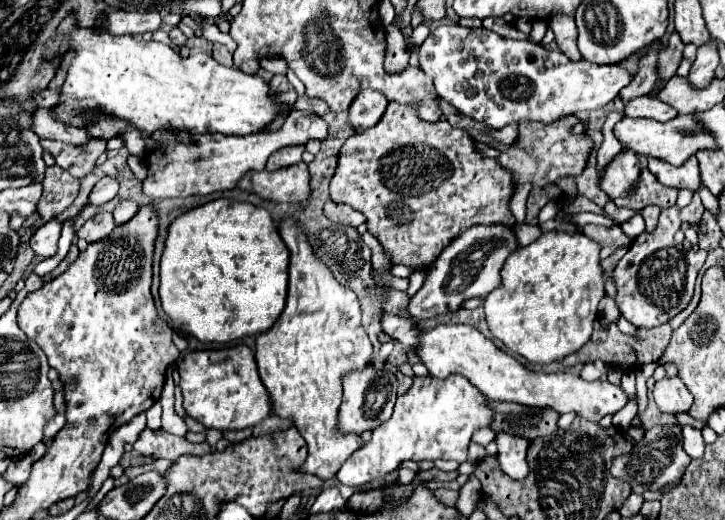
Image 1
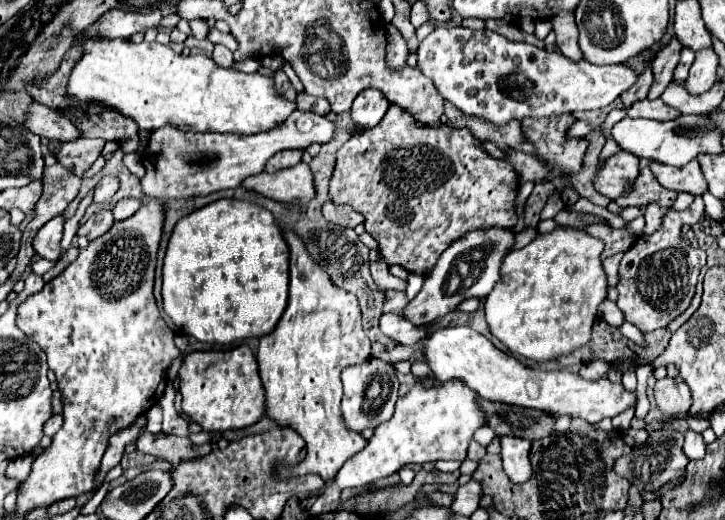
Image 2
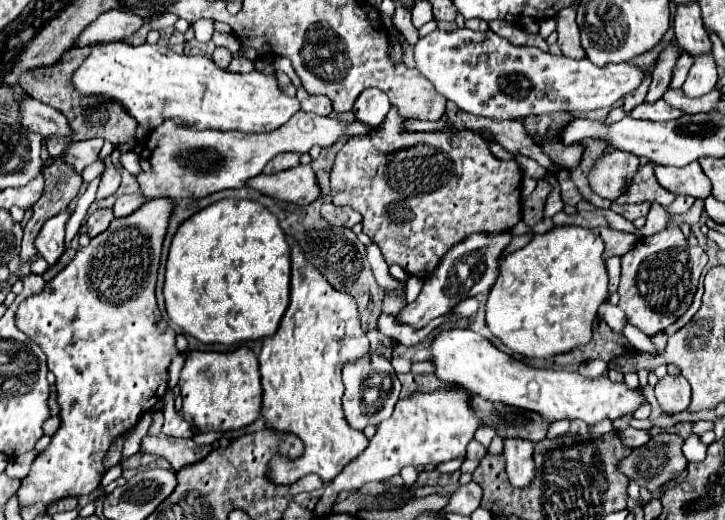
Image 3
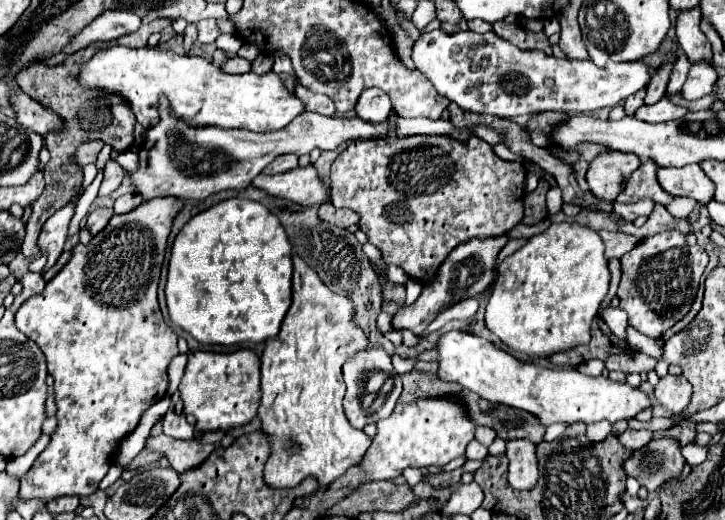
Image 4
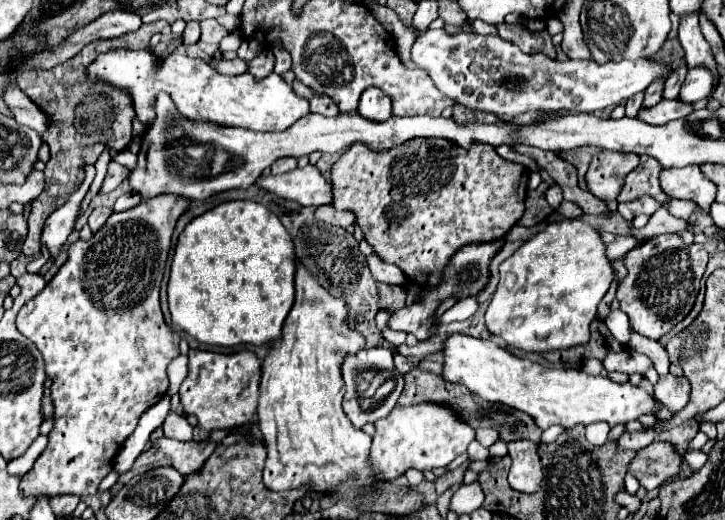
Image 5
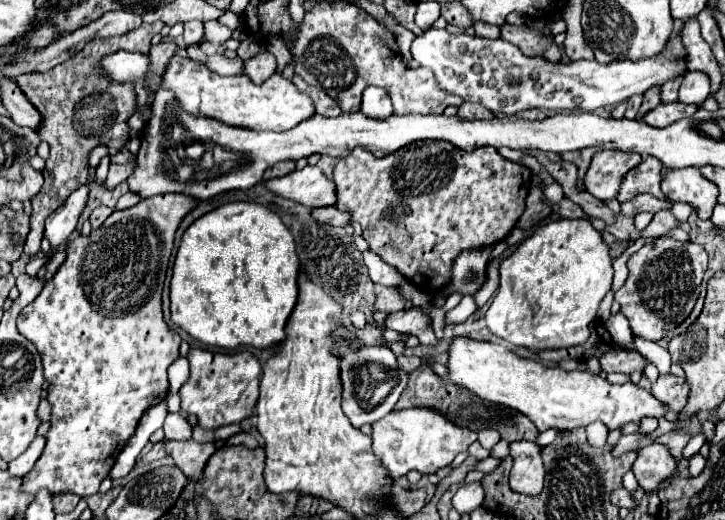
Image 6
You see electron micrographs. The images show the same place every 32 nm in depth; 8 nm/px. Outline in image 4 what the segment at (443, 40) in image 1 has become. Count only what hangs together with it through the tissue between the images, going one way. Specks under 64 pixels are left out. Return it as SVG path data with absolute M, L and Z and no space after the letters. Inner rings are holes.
M432 30L422 34L414 44L412 60L434 88L462 110L508 120L550 110L574 114L612 108L638 92L652 76L652 68L640 62L608 62L604 68L598 68L592 60L556 58L542 50L520 50L494 32L476 34L472 30L454 34Z

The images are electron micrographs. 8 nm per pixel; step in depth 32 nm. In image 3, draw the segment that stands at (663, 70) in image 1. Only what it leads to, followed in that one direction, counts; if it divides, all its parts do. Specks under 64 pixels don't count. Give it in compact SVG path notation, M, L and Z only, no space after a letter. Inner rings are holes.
M676 40L660 52L660 56L658 56L654 68L652 68L652 84L650 84L650 90L648 90L648 96L646 96L648 102L656 102L666 92L678 56L680 56L680 46L676 44Z

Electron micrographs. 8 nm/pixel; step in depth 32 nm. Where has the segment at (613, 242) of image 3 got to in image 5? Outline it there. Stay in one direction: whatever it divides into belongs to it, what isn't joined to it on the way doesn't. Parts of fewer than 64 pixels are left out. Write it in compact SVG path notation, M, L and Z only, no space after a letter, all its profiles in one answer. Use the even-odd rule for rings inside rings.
M600 232L606 245L606 255L613 262L629 252L637 244L634 236L615 236L610 232Z

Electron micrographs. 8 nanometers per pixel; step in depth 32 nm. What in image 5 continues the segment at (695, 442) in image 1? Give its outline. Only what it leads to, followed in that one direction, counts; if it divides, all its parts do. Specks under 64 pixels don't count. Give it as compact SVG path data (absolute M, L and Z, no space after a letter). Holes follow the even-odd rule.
M686 448L684 452L682 452L682 456L684 456L684 460L690 464L690 468L692 470L698 470L704 462L706 462L706 454L702 452L702 450L696 450L696 448Z

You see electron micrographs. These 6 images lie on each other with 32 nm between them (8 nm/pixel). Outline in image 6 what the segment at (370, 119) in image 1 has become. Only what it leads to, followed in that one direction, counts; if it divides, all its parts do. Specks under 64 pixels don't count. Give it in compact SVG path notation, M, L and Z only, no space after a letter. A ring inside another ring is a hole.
M366 88L362 94L360 112L364 112L364 116L372 116L374 120L384 120L384 116L392 116L390 96L382 88Z

